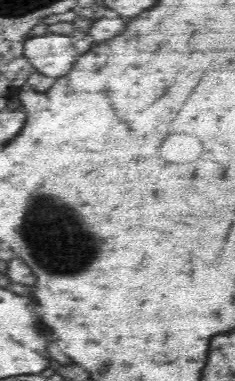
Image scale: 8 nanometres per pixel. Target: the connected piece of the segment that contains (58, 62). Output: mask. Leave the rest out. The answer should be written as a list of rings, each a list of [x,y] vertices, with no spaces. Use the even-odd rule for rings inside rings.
[[[47,33],[36,36],[24,44],[24,55],[36,72],[49,78],[66,76],[76,62],[73,37]]]

